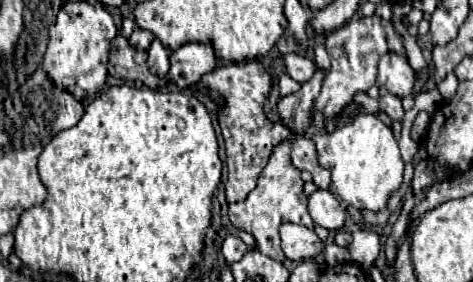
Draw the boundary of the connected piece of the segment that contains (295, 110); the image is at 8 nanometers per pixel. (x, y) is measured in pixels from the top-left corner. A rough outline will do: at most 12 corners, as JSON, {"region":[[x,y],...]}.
{"region":[[315,68],[299,92],[285,96],[275,114],[291,132],[309,128],[313,100],[325,70]]}

